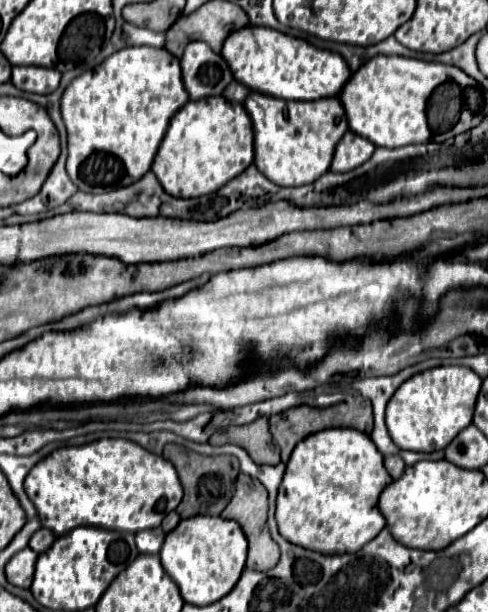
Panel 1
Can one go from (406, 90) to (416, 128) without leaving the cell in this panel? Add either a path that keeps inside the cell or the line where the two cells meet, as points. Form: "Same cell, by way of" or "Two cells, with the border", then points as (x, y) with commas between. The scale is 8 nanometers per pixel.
Same cell, by way of (412, 108)

